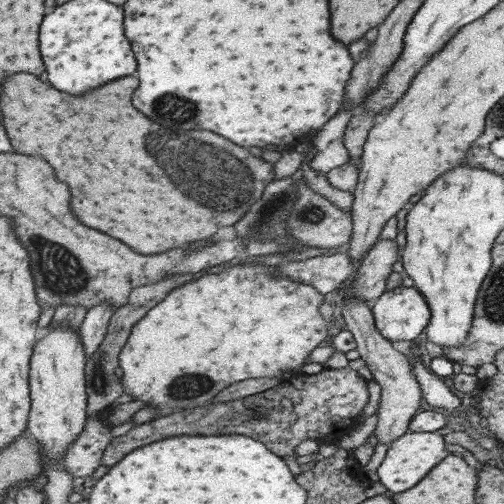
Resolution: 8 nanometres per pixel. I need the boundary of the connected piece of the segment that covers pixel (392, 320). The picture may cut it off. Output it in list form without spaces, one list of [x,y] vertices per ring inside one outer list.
[[[396,287],[384,291],[370,304],[375,327],[389,341],[416,338],[431,319],[423,294],[414,287]]]

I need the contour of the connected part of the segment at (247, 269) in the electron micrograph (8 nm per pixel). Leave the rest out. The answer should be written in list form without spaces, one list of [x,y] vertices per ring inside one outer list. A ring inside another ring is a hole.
[[[258,264],[234,266],[172,289],[158,306],[132,327],[119,354],[124,390],[135,400],[149,402],[147,406],[168,414],[166,410],[200,406],[234,382],[246,378],[280,379],[286,370],[302,368],[312,350],[330,339],[327,322],[319,310],[325,301],[324,294],[309,284],[285,276],[272,276],[274,268]]]

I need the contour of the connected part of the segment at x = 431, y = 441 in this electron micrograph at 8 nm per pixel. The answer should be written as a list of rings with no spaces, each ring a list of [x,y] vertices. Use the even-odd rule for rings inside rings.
[[[408,431],[398,438],[398,440],[395,440],[393,444],[390,444],[386,456],[377,470],[379,481],[392,494],[407,491],[424,479],[426,474],[448,455],[444,437],[437,431]]]

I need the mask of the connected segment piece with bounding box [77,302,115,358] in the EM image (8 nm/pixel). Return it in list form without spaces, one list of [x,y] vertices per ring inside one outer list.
[[[102,302],[87,310],[84,320],[77,329],[87,358],[90,355],[93,356],[94,352],[98,350],[98,346],[102,344],[104,335],[108,333],[108,325],[114,311],[113,306],[108,302]]]

